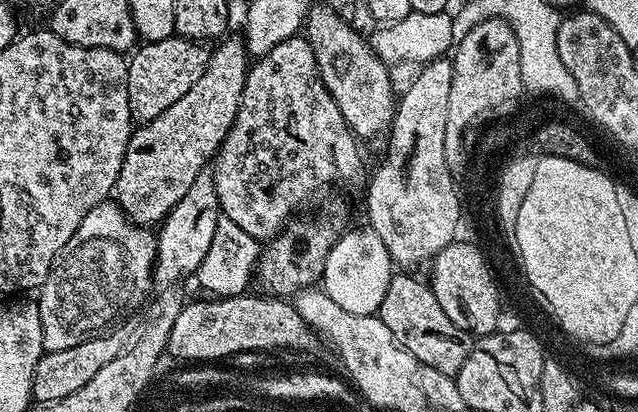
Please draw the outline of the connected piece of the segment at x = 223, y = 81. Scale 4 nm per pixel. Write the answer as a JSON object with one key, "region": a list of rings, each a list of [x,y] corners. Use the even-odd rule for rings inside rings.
{"region":[[[230,34],[219,39],[213,45],[204,74],[200,74],[200,79],[192,85],[192,90],[188,90],[188,94],[184,94],[180,102],[172,102],[172,106],[168,106],[168,110],[164,110],[160,118],[152,118],[147,124],[138,124],[131,131],[126,157],[120,166],[112,196],[118,207],[135,225],[154,226],[165,220],[176,202],[180,202],[180,198],[184,198],[184,194],[192,190],[192,182],[196,182],[201,172],[207,171],[208,165],[217,157],[228,130],[232,130],[236,122],[240,98],[244,94],[246,74],[251,63],[245,39],[241,35]]]}

